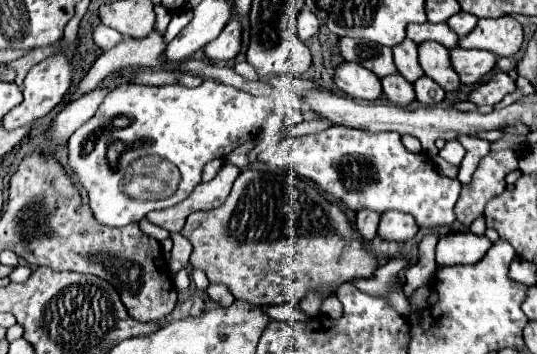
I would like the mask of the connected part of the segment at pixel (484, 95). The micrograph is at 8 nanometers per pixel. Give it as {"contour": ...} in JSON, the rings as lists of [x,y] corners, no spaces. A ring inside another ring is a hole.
{"contour":[[[494,72],[492,78],[484,84],[478,84],[470,94],[468,100],[476,106],[498,104],[506,94],[512,94],[516,90],[516,82],[506,72]]]}

